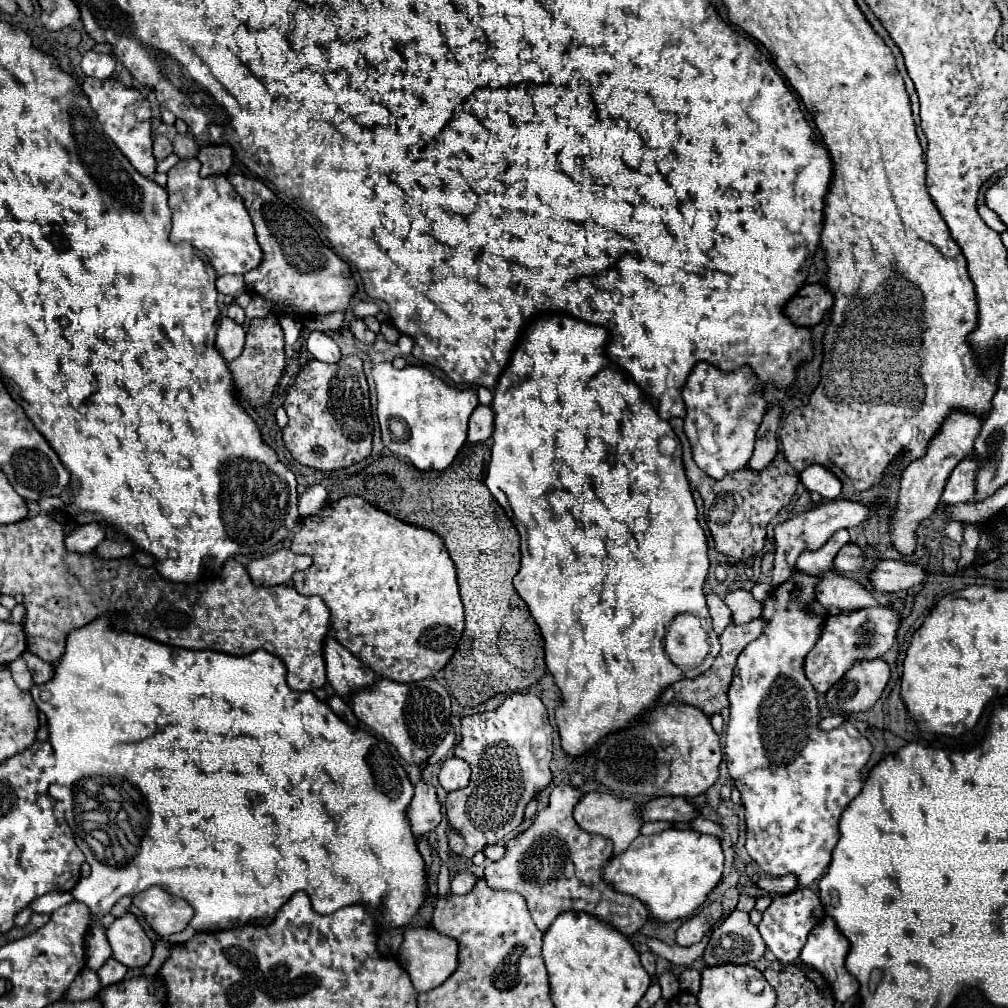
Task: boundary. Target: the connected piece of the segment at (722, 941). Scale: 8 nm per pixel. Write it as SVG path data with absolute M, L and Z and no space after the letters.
M733 910L727 920L711 934L709 944L703 952L703 962L707 966L717 964L749 964L759 960L765 954L767 946L757 930L751 924L749 914L741 910Z

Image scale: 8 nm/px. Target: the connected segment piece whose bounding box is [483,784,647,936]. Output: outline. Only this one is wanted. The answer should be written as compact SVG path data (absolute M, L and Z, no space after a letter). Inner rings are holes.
M569 784L553 786L549 806L537 812L527 830L505 842L505 856L485 866L483 878L493 890L519 892L527 902L533 922L543 932L547 932L561 912L585 912L611 924L621 934L633 936L647 922L647 910L635 898L617 894L607 882L603 882L601 866L605 866L607 858L613 854L613 842L605 836L581 830L573 820L573 808L583 796L585 792L581 788ZM561 846L565 850L563 868Z

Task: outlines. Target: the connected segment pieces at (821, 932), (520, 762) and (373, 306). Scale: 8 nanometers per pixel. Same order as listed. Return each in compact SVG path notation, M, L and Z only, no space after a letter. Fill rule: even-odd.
M825 916L811 930L805 948L801 950L801 960L829 980L837 1002L847 1002L859 992L859 982L845 970L847 952L849 940L841 934L831 916Z
M511 694L497 710L481 712L461 718L461 742L453 748L453 754L469 762L471 780L465 790L447 794L445 808L449 820L449 848L461 858L473 858L485 846L507 840L523 822L523 810L527 802L551 784L551 748L553 748L553 726L549 722L543 702L535 694Z
M362 301L353 307L353 311L357 318L364 319L368 316L376 316L380 310L376 303Z

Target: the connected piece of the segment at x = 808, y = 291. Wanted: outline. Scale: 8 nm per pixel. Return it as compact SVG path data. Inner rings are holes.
M823 284L803 286L787 304L785 312L797 326L815 326L823 322L823 316L829 314L835 296Z

